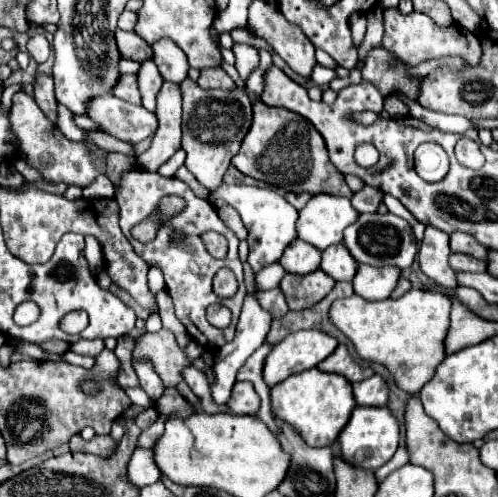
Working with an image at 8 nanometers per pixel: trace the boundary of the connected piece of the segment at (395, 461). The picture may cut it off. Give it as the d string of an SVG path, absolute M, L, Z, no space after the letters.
M401 445L401 447L397 449L397 453L393 455L393 459L391 459L391 461L387 461L383 467L379 467L379 471L375 471L377 481L383 481L391 471L395 471L395 469L399 469L399 467L407 465L407 463L409 463L409 451L407 451L407 447L405 447L405 445Z

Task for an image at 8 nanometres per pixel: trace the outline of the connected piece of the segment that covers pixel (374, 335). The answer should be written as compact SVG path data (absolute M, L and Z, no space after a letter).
M411 289L399 299L385 301L367 301L359 295L351 295L331 305L331 321L353 341L357 353L367 361L385 365L397 385L407 393L419 393L445 359L443 343L449 331L449 313L449 297L429 289Z

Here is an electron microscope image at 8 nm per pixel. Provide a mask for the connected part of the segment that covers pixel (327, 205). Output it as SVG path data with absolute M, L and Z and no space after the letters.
M315 195L299 211L297 233L299 239L311 243L319 251L343 241L343 231L355 223L359 213L347 197Z

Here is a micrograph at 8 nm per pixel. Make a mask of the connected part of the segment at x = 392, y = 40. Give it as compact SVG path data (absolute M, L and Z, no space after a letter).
M385 9L383 11L383 25L385 25L385 35L383 35L383 45L393 51L399 59L407 61L407 63L421 63L427 59L435 59L435 57L443 57L443 55L457 55L463 57L467 63L477 65L481 59L481 43L479 39L463 29L463 27L435 27L435 23L417 11L411 11L409 15L401 15L399 9Z

